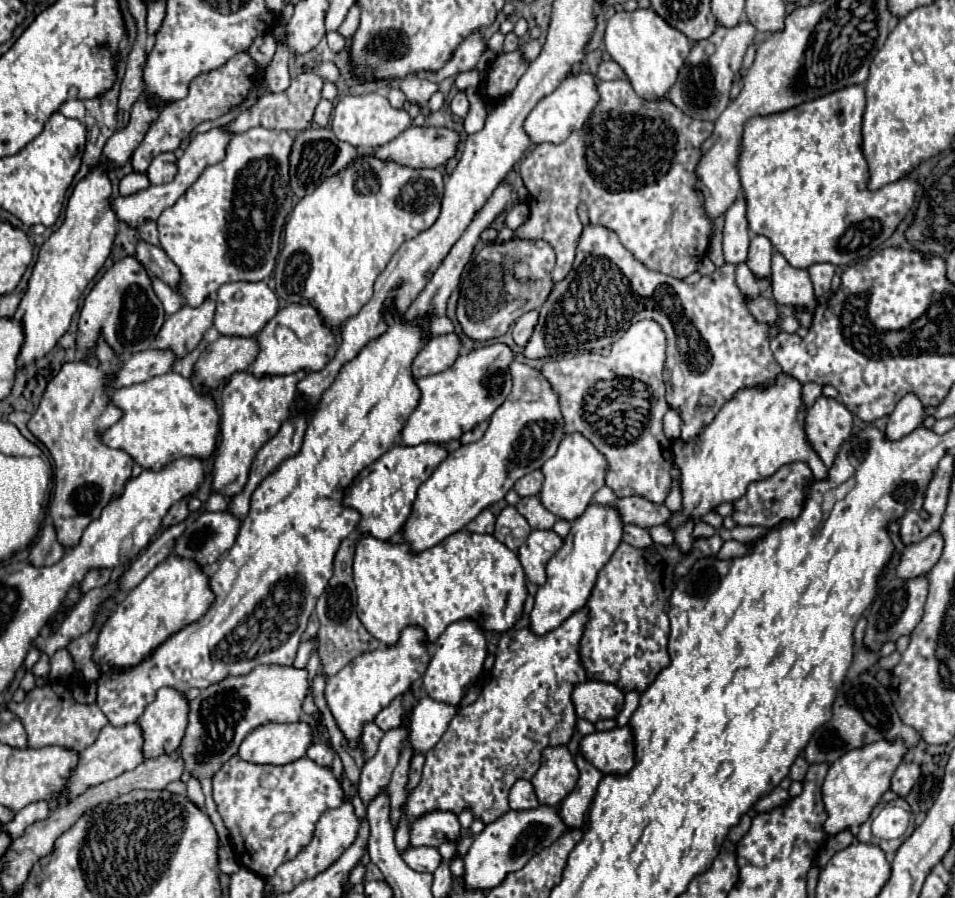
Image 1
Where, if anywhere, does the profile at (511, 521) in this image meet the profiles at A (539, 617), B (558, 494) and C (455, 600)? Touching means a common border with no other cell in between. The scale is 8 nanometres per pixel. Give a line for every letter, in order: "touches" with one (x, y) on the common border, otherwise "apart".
A: apart
B: apart
C: touches (503, 543)

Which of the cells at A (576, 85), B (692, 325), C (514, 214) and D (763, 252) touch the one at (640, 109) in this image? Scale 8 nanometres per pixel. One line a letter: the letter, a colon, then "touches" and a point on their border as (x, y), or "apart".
A: touches (578, 128)
B: touches (633, 253)
C: touches (527, 217)
D: apart

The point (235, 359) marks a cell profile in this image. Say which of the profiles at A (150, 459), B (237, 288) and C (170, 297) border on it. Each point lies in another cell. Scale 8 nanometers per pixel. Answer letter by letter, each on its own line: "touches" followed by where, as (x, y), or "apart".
A: touches (200, 384)
B: touches (237, 335)
C: apart

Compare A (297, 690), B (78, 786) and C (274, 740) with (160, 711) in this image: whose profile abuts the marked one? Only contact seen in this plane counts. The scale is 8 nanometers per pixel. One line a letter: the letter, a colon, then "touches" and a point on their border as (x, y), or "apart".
A: touches (186, 723)
B: touches (143, 739)
C: apart

